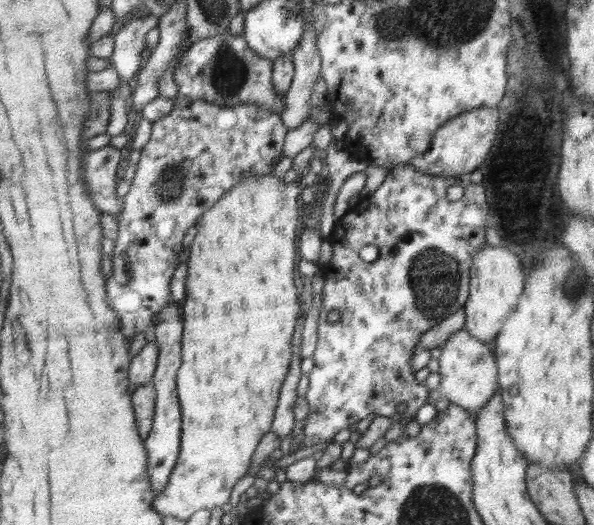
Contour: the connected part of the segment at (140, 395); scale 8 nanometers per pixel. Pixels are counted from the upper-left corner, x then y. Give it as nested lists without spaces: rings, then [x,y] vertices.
[[[151,382],[138,386],[131,393],[131,403],[134,409],[135,423],[139,437],[144,441],[152,429],[155,414],[156,392]]]

